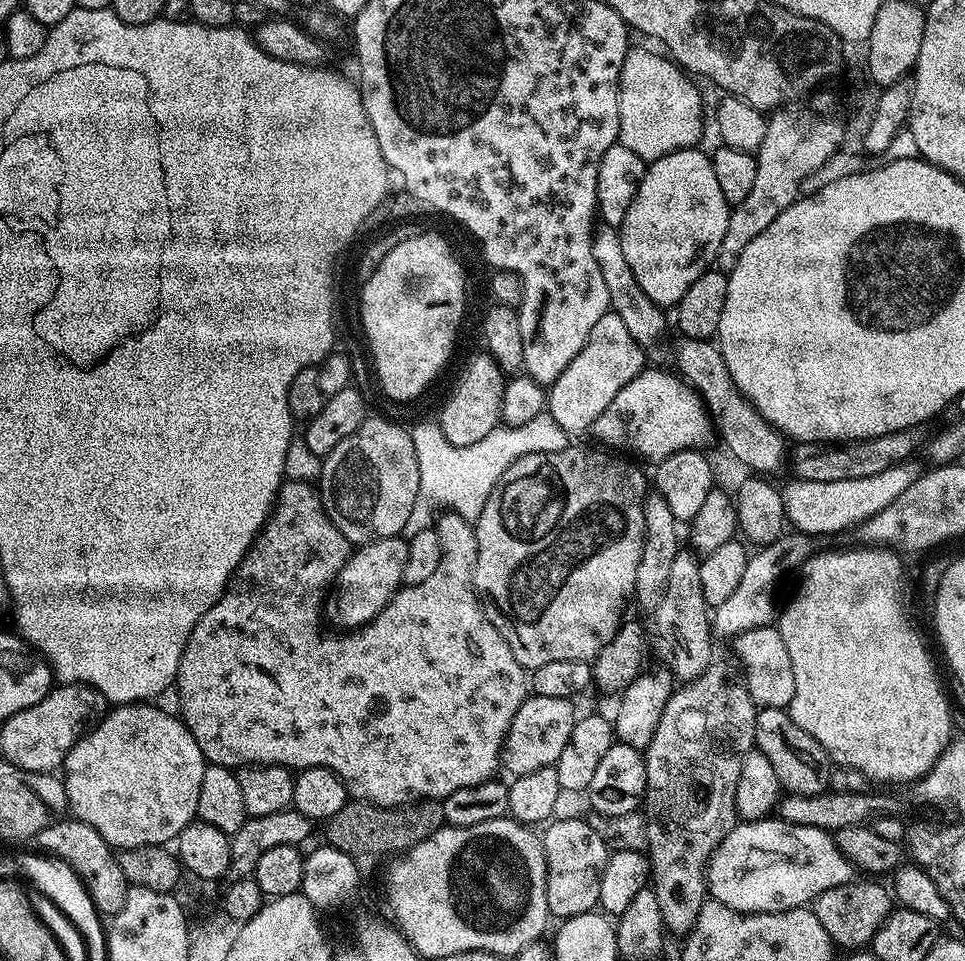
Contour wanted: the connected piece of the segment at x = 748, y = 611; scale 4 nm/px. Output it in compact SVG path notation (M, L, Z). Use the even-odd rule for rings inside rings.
M785 534L773 544L763 545L759 550L753 551L746 562L746 571L742 574L740 585L718 606L710 616L713 637L729 636L735 638L755 628L769 627L777 619L777 605L772 605L776 596L776 583L788 571L799 569L806 559L804 552L805 537L800 534Z

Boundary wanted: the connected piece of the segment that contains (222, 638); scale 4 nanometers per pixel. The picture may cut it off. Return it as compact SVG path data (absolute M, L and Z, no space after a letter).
M291 480L280 485L280 495L268 519L264 521L264 527L256 536L252 549L233 572L222 598L194 626L176 671L174 688L180 691L179 715L190 730L194 742L198 742L198 750L202 750L205 761L233 770L253 764L279 764L281 768L289 770L328 768L335 776L339 776L351 799L365 800L383 808L397 808L399 804L410 804L413 800L443 801L445 796L454 794L454 790L462 786L474 786L483 780L493 779L498 772L500 749L510 722L530 695L530 676L518 658L514 658L506 638L502 638L502 634L498 634L498 630L486 618L480 600L476 597L472 571L478 562L478 538L473 521L462 518L456 512L445 511L442 527L444 557L438 562L438 570L434 570L432 578L401 587L392 601L369 624L347 634L324 636L320 640L320 603L324 600L324 591L327 588L329 591L335 585L342 566L347 562L350 545L348 539L336 529L334 522L328 520L317 489L300 480Z

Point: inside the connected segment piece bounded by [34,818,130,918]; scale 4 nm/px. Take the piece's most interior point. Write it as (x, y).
(94, 862)

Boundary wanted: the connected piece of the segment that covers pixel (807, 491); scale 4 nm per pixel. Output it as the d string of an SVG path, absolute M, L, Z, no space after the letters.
M915 459L903 460L898 466L890 466L890 470L882 470L882 474L874 474L874 478L858 478L846 482L810 482L792 478L782 488L787 523L791 527L793 524L797 533L808 538L832 536L835 532L846 531L847 528L855 529L886 506L890 506L890 502L894 502L898 494L918 482L922 468L916 463Z

